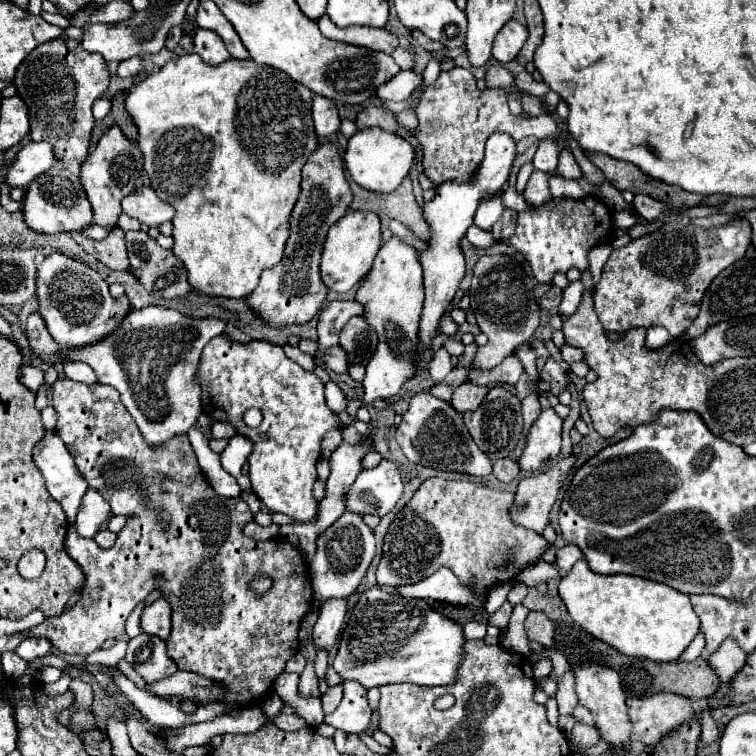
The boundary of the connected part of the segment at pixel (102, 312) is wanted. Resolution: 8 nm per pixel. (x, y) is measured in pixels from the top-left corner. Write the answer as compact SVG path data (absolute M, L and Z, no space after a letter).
M59 252L49 254L37 266L37 304L49 334L63 346L83 346L105 338L131 308L127 296L113 298L109 294L107 282L95 270Z

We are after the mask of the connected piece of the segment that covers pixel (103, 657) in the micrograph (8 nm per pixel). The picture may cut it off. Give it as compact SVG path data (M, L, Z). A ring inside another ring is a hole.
M117 642L111 650L97 650L89 654L84 662L88 664L99 663L106 666L117 666L125 658L127 642Z

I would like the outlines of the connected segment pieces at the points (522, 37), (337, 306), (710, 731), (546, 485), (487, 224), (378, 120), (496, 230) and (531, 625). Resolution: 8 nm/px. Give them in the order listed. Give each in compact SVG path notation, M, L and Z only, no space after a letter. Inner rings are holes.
M509 20L495 38L493 58L501 64L515 60L515 56L523 48L525 40L527 40L527 28L523 24L519 24L517 20Z
M333 300L333 302L329 302L321 310L319 324L317 324L321 350L337 346L335 340L339 338L339 332L343 330L347 320L351 316L357 316L357 314L363 314L363 306L359 306L359 302L349 302L349 300Z
M703 710L701 712L703 718L701 718L701 724L703 724L703 734L701 734L701 744L703 746L709 746L711 742L715 742L719 738L719 728L717 728L717 722L713 720L711 712Z
M573 456L563 458L547 472L521 480L515 492L513 508L509 510L511 520L541 534L549 524L549 510L557 500L557 492L563 486L563 480L567 478L573 462Z
M497 194L493 200L489 202L481 202L479 208L477 208L477 214L473 218L473 224L479 226L479 228L491 228L503 214L503 200L501 196Z
M367 106L357 114L357 128L377 126L388 132L396 132L398 121L395 116L384 112L377 106Z
M505 208L502 218L491 228L491 232L495 240L499 242L513 236L516 226L517 212Z
M529 612L525 620L525 630L529 640L535 640L543 644L545 648L551 648L553 640L553 622L543 612Z

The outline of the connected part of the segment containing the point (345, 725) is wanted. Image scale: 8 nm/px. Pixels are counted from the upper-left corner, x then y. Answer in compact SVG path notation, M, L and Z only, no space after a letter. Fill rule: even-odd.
M345 680L343 682L343 700L339 708L325 716L325 724L343 730L343 732L365 732L371 720L371 708L367 704L367 690L355 682Z

